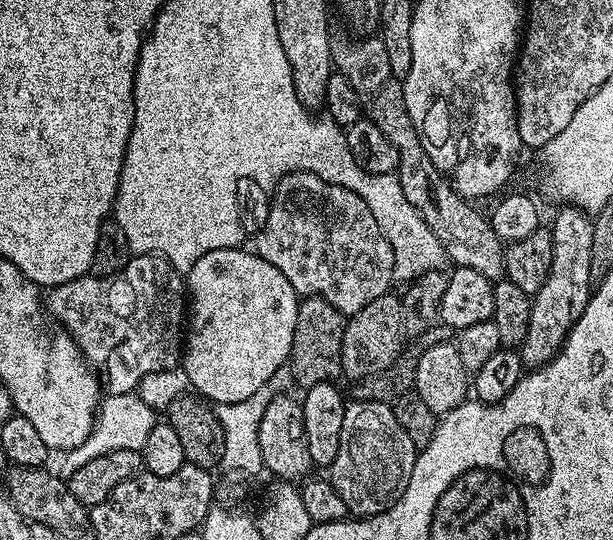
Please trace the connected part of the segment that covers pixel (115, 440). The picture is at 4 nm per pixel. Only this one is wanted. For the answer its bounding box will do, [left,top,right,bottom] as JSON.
[43,392,156,478]

